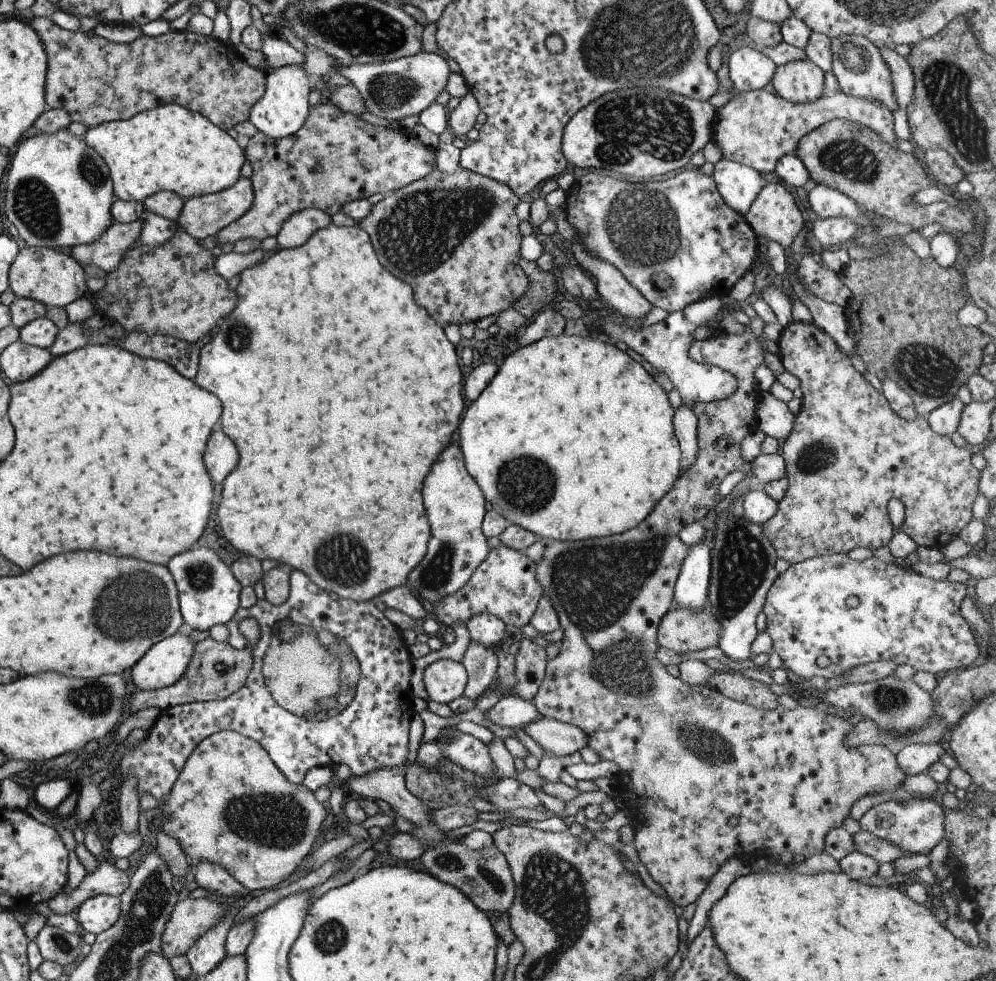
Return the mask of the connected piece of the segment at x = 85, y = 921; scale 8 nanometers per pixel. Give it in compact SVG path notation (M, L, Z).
M97 895L83 901L77 908L80 932L99 934L107 930L120 913L120 899L111 895Z

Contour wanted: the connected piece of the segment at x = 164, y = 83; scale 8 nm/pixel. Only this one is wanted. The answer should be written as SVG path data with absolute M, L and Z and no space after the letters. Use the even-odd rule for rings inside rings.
M33 17L28 25L37 33L46 54L46 108L66 110L70 122L80 122L87 129L109 121L127 120L141 111L173 103L202 114L211 124L227 131L248 120L250 108L261 98L266 86L266 75L238 58L231 43L221 44L210 35L165 29L161 36L140 35L131 42L116 43L97 35L87 38L82 32L61 29L50 17Z

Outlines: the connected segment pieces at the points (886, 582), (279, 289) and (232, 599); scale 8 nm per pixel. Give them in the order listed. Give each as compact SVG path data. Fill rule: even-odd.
M837 553L790 564L771 583L762 612L772 640L771 652L779 656L780 666L790 672L793 679L807 682L817 676L827 680L857 665L875 661L909 664L915 671L935 675L965 668L979 654L974 632L959 614L959 603L968 588L968 584L923 577L911 568L883 563L873 556L855 562L846 553Z
M333 223L315 231L305 244L300 247L292 249L276 249L266 255L263 262L251 268L242 270L238 276L234 279L233 283L236 292L236 305L235 308L223 318L220 318L216 322L215 331L216 334L205 343L200 350L198 350L198 367L195 376L192 381L202 388L207 390L211 394L217 396L221 401L222 409L219 420L216 427L221 429L223 434L227 435L227 438L231 442L235 442L235 448L239 452L239 462L235 466L235 470L230 472L221 483L221 498L219 498L219 504L217 506L217 522L223 530L223 536L227 539L227 542L238 550L243 552L244 555L249 555L261 560L275 560L279 562L280 566L285 566L286 569L297 569L305 574L323 590L334 592L338 597L349 599L355 602L371 601L375 596L391 589L395 586L401 586L406 584L407 574L411 572L421 562L423 556L426 553L426 544L429 540L430 526L428 518L425 514L423 504L421 504L421 482L431 466L431 462L437 458L440 450L443 450L444 446L447 446L451 440L451 434L458 430L459 416L461 416L461 410L463 410L463 400L461 399L461 370L459 370L459 364L457 364L457 354L455 353L455 345L453 345L443 333L443 330L437 326L437 323L427 314L424 308L419 308L413 304L411 300L411 288L397 280L395 276L391 276L387 270L383 270L375 256L373 247L371 246L370 238L364 230L359 227L337 227Z
M190 548L164 564L176 586L182 622L193 630L207 632L215 624L226 624L239 607L240 584L231 574L230 567L219 560L209 548Z

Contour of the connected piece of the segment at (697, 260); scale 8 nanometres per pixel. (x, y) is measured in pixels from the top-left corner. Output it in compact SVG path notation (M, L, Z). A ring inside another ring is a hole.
M696 168L695 170L683 170L667 180L648 181L642 180L636 183L630 183L617 178L613 172L603 172L600 170L589 170L588 174L583 174L576 180L569 189L566 199L563 203L566 210L567 220L572 224L572 227L580 234L580 243L585 245L592 255L597 255L605 262L612 264L621 274L622 277L636 288L645 298L648 299L649 304L661 307L668 313L681 310L684 306L695 301L700 301L709 297L720 297L727 295L731 290L733 284L738 278L741 278L747 271L751 269L751 264L755 260L758 252L758 242L756 234L753 229L745 222L745 219L738 212L731 210L717 192L715 183L712 177L707 177ZM662 280L671 280L669 288L671 290L661 290Z

